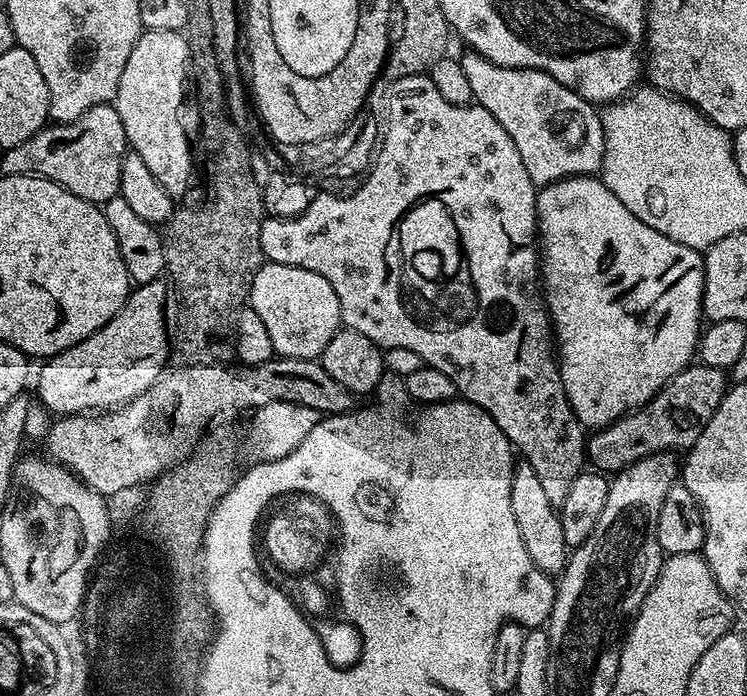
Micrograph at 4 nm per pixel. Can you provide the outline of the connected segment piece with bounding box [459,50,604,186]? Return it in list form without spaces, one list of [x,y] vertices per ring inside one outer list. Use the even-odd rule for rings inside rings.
[[[471,50],[465,53],[459,62],[470,81],[473,101],[490,110],[502,122],[502,130],[514,138],[533,184],[553,184],[568,176],[587,176],[603,169],[604,121],[593,105],[536,68],[507,68]]]

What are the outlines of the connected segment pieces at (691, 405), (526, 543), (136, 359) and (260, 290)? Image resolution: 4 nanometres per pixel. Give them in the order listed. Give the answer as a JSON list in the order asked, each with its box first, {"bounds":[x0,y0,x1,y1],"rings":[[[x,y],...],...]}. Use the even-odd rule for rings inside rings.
[{"bounds":[586,362,729,474],"rings":[[[699,362],[682,369],[648,403],[587,437],[586,456],[591,467],[605,474],[615,474],[656,452],[691,448],[698,434],[702,434],[706,422],[710,422],[718,410],[729,387],[725,369]]]},{"bounds":[510,458,570,577],"rings":[[[523,458],[517,459],[512,474],[510,486],[510,510],[514,514],[514,522],[518,522],[518,534],[520,535],[520,547],[530,554],[530,562],[539,572],[545,572],[550,577],[555,577],[563,572],[568,565],[570,549],[566,538],[562,538],[562,522],[560,513],[546,498],[546,489],[538,474],[534,474],[534,466]]]},{"bounds":[39,279,170,416],"rings":[[[163,279],[133,287],[128,293],[128,301],[120,307],[120,313],[110,318],[106,326],[90,334],[90,338],[59,352],[57,356],[45,359],[40,368],[39,403],[49,413],[60,416],[92,414],[97,410],[119,408],[149,388],[159,370],[166,366],[164,351],[168,348],[168,320],[164,317],[164,311],[168,308],[168,292],[170,296],[169,285]]]},{"bounds":[250,263,341,360],"rings":[[[261,263],[254,274],[250,307],[262,318],[266,326],[266,334],[270,334],[273,353],[277,357],[289,360],[316,360],[326,350],[330,338],[341,327],[338,294],[334,294],[334,286],[322,278],[322,274],[314,274],[310,270],[302,270],[298,266],[285,264]]]}]

